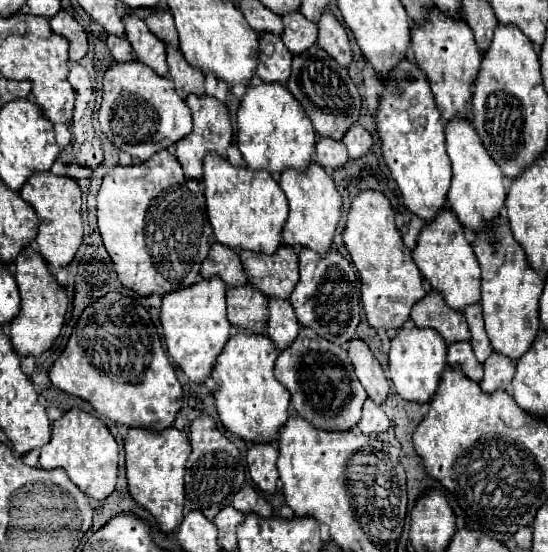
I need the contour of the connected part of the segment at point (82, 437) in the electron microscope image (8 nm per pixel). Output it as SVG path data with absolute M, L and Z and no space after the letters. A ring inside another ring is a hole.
M81 408L67 410L59 420L51 424L51 440L41 448L41 468L65 468L73 484L77 484L87 496L97 500L107 498L115 490L117 482L119 446L109 428L89 412Z

